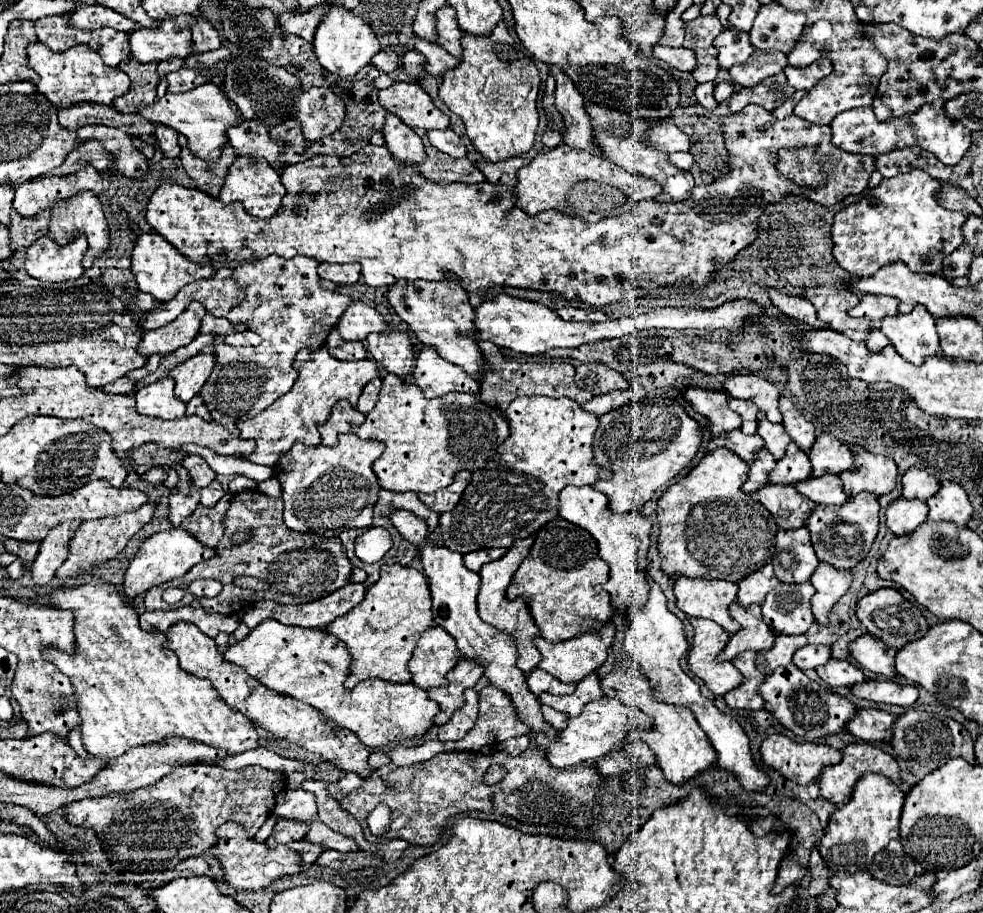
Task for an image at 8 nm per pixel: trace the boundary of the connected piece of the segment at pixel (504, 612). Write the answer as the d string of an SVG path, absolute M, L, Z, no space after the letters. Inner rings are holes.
M531 534L525 540L517 540L513 546L509 546L509 550L507 550L505 556L501 556L499 560L493 560L493 562L483 564L481 570L479 570L481 590L479 590L479 596L477 596L477 608L479 608L481 620L487 622L487 624L491 624L491 626L495 626L495 628L499 628L499 630L505 630L505 632L513 634L513 638L517 642L517 650L519 650L517 666L525 674L529 674L539 664L539 650L535 648L535 642L533 642L535 636L539 636L539 628L533 622L531 610L527 608L527 602L523 598L513 598L513 600L507 598L507 586L509 586L515 570L519 568L521 560L529 554L533 542L535 542L535 534Z

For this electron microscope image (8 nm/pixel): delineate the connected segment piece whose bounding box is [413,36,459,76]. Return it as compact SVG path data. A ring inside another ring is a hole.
M413 36L413 50L417 50L419 54L425 56L425 64L423 68L427 70L427 74L431 76L441 76L443 70L447 68L453 68L457 66L457 58L453 54L449 54L447 50L443 50L439 44L433 44L433 42L427 42L419 36Z

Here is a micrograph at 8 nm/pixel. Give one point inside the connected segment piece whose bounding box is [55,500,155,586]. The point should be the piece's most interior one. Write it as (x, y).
(95, 541)

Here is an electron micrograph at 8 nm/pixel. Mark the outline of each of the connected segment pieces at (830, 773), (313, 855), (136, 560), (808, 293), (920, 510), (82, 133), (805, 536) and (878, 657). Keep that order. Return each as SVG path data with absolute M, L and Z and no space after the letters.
M857 742L857 744L849 744L849 746L845 746L841 752L843 752L843 760L841 760L839 764L829 766L827 770L823 770L823 774L821 774L821 778L819 778L821 796L827 798L829 802L833 802L833 804L841 804L841 806L843 806L843 804L851 798L851 792L853 792L855 784L857 784L865 774L869 774L869 772L883 774L883 776L889 778L891 782L899 784L899 780L901 780L899 764L897 764L897 760L895 760L891 754L883 752L881 748L877 748L877 746L873 746L873 744Z
M307 838L291 842L291 844L287 844L287 848L301 852L301 856L303 856L303 870L307 870L321 856L321 852L323 852L321 844L311 844Z
M177 526L177 528L171 528L171 530L165 530L165 532L157 532L153 536L149 536L143 546L137 550L137 554L133 556L129 568L127 568L127 574L125 574L125 580L123 580L123 588L125 588L125 594L129 594L129 598L135 598L137 594L143 594L147 592L151 586L157 586L157 584L163 584L163 582L169 582L173 578L179 578L183 576L191 566L203 562L203 560L209 560L217 554L215 548L207 548L203 546L187 528L183 526Z
M827 286L801 288L803 298L807 298L817 308L817 318L839 334L849 336L851 340L867 340L867 330L873 328L861 318L849 316L849 308L855 306L857 296L851 290L837 290Z
M899 498L887 508L887 528L895 536L905 536L915 532L919 524L925 522L927 518L927 504L925 502L915 502L915 500L905 500Z
M89 124L81 126L77 130L79 140L101 140L105 150L115 158L115 164L111 170L123 174L125 178L139 178L147 170L147 160L143 154L135 154L135 146L129 134L125 134L119 128L109 128L101 124Z
M803 526L793 532L779 532L771 564L775 568L775 576L785 584L809 582L821 564L811 546L809 530Z
M869 634L859 636L855 642L851 642L849 646L853 658L867 670L885 676L887 680L895 680L899 674L895 670L895 652L887 646L883 646L883 642L879 642L877 638L871 638Z

